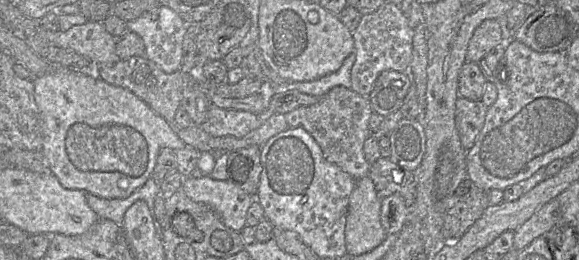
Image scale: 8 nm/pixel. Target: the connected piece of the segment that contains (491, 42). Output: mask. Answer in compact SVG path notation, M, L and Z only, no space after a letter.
M496 19L484 20L474 31L467 48L466 62L479 61L503 42L502 30Z

